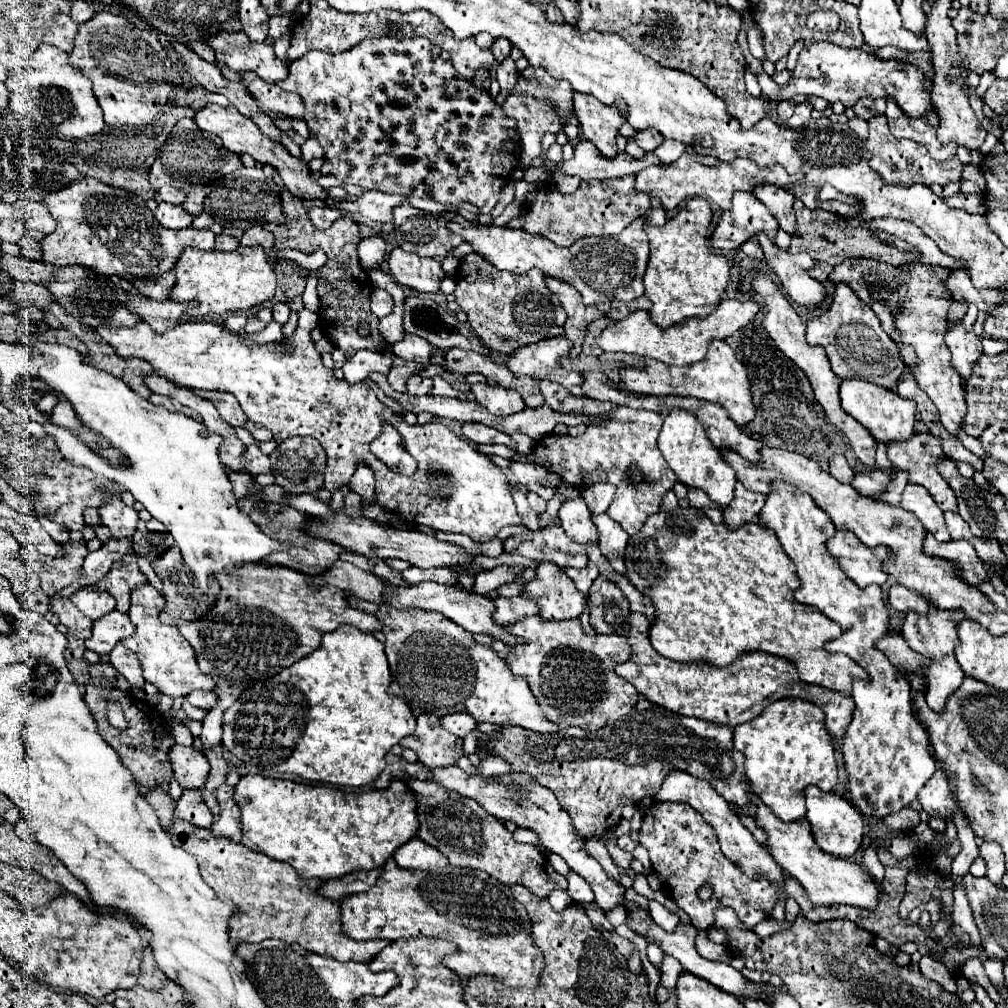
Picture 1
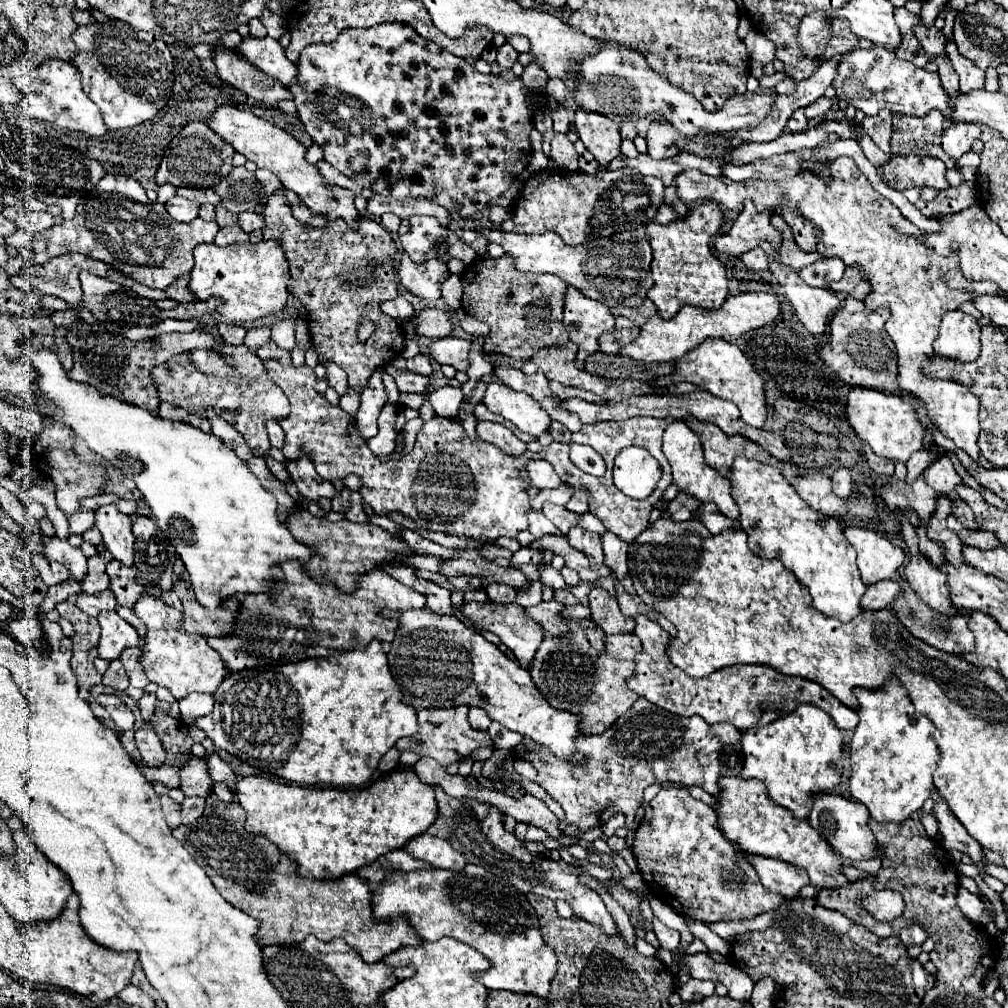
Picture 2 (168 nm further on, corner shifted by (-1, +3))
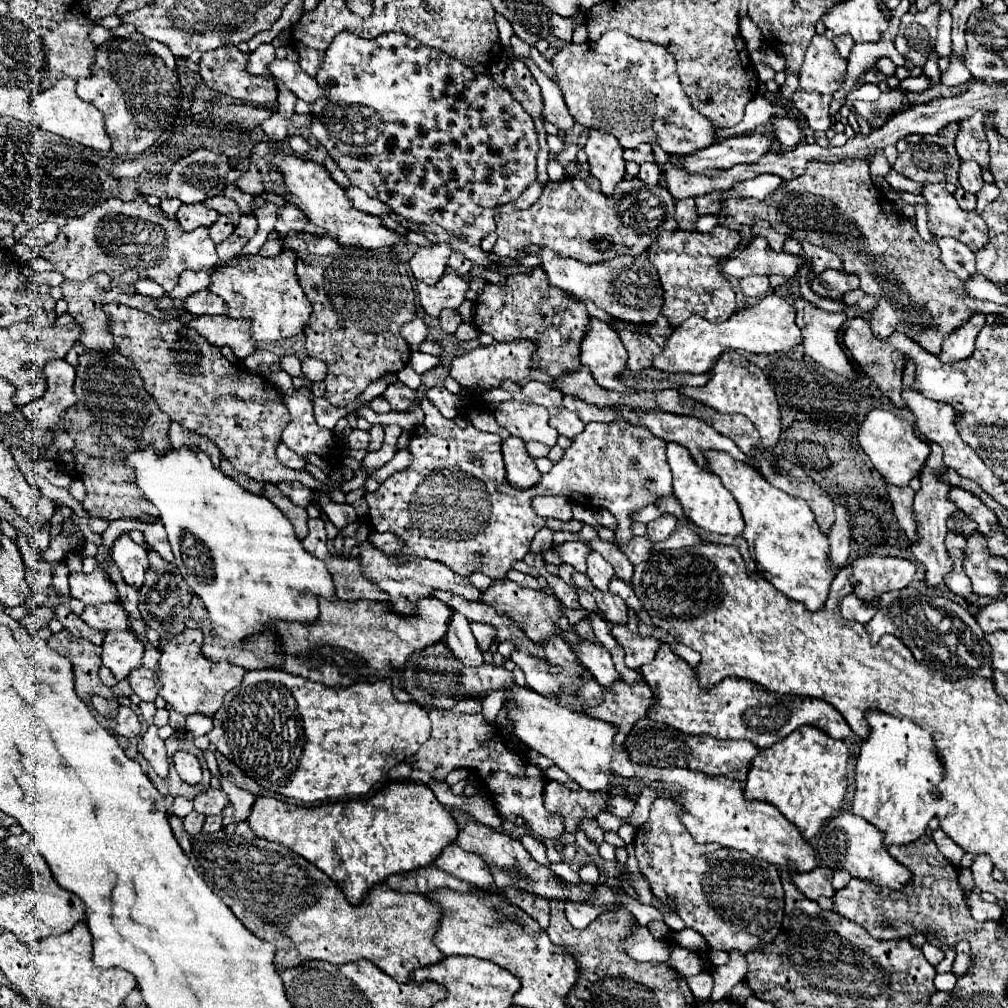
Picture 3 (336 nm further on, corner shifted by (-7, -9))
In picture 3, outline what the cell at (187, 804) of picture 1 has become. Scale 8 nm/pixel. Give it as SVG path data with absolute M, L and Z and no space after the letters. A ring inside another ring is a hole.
M192 811L192 813L188 813L188 815L184 817L184 829L186 829L190 835L200 833L200 831L202 831L202 825L204 825L204 815L202 815L202 813Z

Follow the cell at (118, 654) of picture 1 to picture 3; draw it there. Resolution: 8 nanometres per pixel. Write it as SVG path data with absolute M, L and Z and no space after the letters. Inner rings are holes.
M136 667L130 671L128 681L132 685L132 691L142 701L154 701L158 697L158 687L154 683L154 671L150 671L146 667Z

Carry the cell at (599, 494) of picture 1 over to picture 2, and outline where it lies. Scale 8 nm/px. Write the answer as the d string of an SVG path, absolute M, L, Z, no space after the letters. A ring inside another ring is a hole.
M574 489L570 501L566 503L566 509L572 513L588 513L588 491Z

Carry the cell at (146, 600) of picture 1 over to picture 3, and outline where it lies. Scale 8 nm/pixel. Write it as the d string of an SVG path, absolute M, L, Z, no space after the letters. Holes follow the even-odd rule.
M190 629L182 631L174 637L160 639L160 665L158 665L158 673L156 673L156 681L162 685L160 697L164 697L166 703L182 715L202 713L202 715L212 717L220 709L224 695L242 683L242 677L246 671L228 661L212 663L212 661L204 659L200 653L198 637L196 637L196 641L190 641L190 639L192 639Z

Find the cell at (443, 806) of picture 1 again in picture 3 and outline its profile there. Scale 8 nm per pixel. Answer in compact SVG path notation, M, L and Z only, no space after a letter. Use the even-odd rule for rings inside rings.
M468 821L460 831L458 837L454 839L454 845L462 847L464 851L472 851L478 857L486 859L486 865L490 867L490 873L494 877L494 883L490 887L496 889L506 889L506 887L514 887L514 889L522 889L534 895L540 895L544 899L558 899L568 903L564 891L568 889L566 883L562 879L558 879L550 867L540 865L538 861L532 859L532 855L522 847L520 841L512 839L510 835L504 835L500 831L494 831L492 827L480 823L480 821Z

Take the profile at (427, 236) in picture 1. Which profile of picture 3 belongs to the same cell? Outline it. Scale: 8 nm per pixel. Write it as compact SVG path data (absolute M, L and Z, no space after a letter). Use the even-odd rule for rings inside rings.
M430 243L426 247L418 247L418 251L410 259L410 269L418 281L434 285L446 271L446 261L452 253L448 243Z

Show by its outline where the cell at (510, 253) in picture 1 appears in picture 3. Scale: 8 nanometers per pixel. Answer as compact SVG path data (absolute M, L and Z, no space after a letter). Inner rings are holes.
M526 247L526 255L536 255L542 259L542 269L546 273L548 285L558 287L566 293L572 293L582 299L592 299L596 307L604 309L612 317L618 317L628 323L654 323L662 309L662 287L658 281L658 273L648 259L646 253L642 255L618 255L610 261L602 263L582 263L570 257L560 257L558 253L550 251L548 247Z

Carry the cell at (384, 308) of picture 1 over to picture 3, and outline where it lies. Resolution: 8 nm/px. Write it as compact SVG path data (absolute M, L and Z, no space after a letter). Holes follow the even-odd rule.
M414 317L412 321L408 321L408 323L402 325L400 333L402 333L402 337L410 343L410 349L416 351L418 343L422 343L422 341L426 339L428 329L426 329L426 325L424 325L424 321L422 321L420 317Z

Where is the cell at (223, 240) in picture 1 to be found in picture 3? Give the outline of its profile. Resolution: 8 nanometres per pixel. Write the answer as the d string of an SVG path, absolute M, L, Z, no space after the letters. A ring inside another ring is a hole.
M230 235L228 239L224 239L222 243L218 243L218 257L220 261L232 261L234 257L238 257L242 253L242 249L246 247L246 239L238 237L238 235Z

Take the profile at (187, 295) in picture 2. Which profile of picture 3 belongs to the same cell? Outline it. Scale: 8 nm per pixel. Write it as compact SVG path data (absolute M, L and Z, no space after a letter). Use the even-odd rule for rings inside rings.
M198 291L198 293L190 295L184 301L184 307L192 315L224 315L224 313L228 313L222 299L218 299L216 295L210 295L210 291Z

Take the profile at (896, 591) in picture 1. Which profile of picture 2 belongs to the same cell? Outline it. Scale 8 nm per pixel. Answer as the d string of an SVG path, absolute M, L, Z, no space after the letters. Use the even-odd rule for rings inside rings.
M880 581L880 583L872 583L866 587L864 599L862 599L862 609L886 609L892 599L900 593L900 585L896 581Z

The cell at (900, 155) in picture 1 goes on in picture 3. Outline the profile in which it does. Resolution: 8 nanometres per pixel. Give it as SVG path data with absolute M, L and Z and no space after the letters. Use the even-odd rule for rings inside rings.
M942 181L924 183L922 197L928 201L928 229L930 229L932 235L936 235L936 237L956 237L958 241L966 243L972 251L978 251L988 243L988 231L986 231L984 219L980 215L974 215L970 211L960 209L954 195L946 191L946 183L942 183Z

